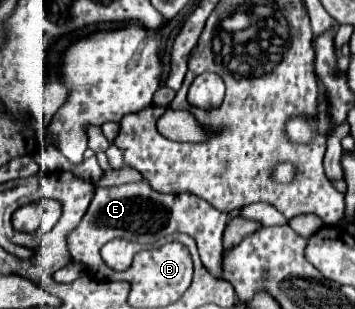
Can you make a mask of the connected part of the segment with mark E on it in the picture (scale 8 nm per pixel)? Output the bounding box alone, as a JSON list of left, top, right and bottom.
[66,181,228,281]

